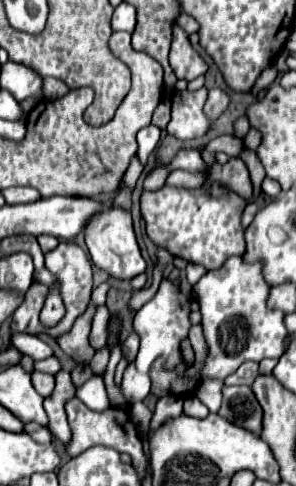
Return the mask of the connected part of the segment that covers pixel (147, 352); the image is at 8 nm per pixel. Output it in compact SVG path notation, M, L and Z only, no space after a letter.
M163 278L157 294L135 314L135 320L133 320L133 328L141 336L141 348L137 354L137 368L141 372L147 372L151 368L153 360L161 354L167 354L169 368L173 368L179 362L179 358L181 358L179 342L181 342L181 338L187 336L187 332L191 328L189 312L191 312L191 298L181 294L169 280Z

